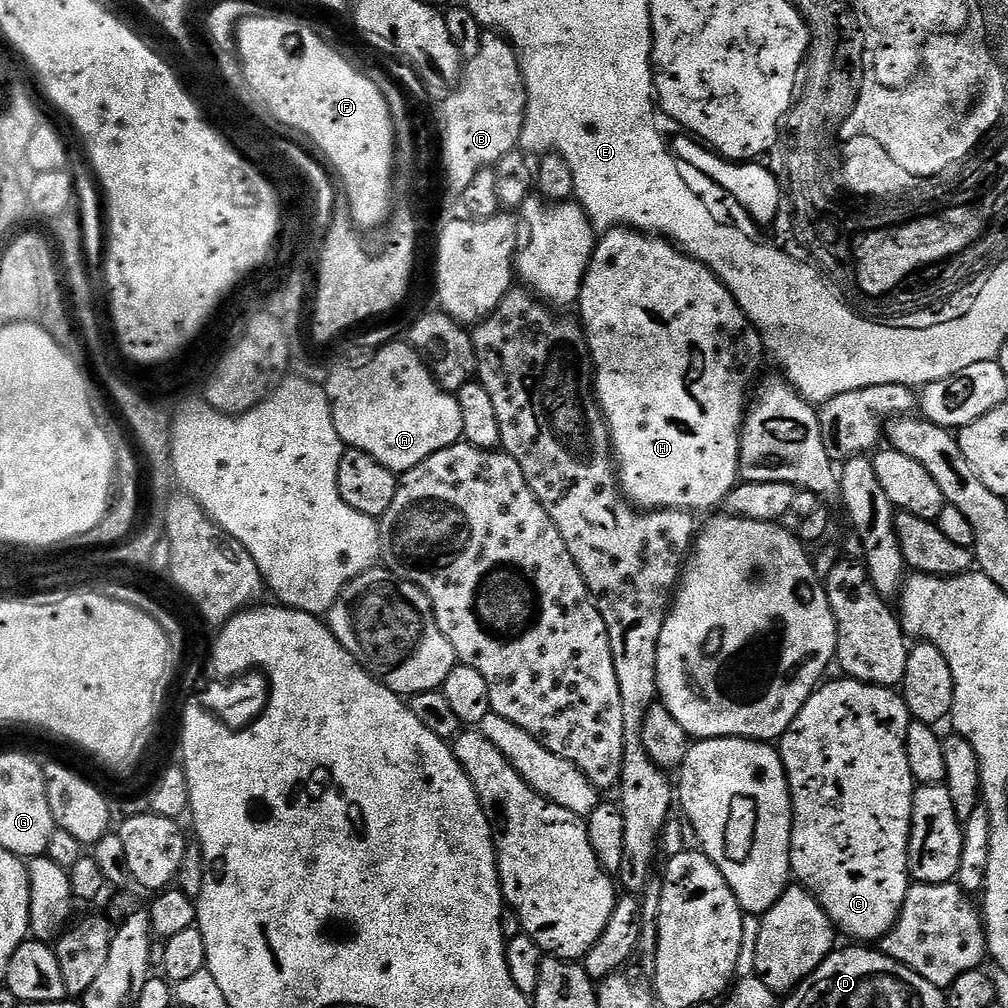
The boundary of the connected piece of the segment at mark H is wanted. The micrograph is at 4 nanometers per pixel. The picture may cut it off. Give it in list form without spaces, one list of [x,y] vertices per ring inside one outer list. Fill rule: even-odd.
[[[617,226],[605,231],[596,241],[592,262],[580,291],[579,308],[578,320],[584,329],[585,338],[588,339],[588,349],[592,355],[594,391],[604,412],[604,421],[608,423],[608,432],[612,435],[612,450],[618,465],[618,479],[623,495],[640,510],[675,510],[699,514],[718,507],[723,500],[725,503],[741,479],[740,437],[746,409],[750,404],[748,387],[755,382],[756,375],[764,364],[764,356],[766,360],[764,339],[760,337],[759,330],[748,321],[748,315],[740,309],[732,291],[703,262],[689,256],[667,239],[627,226]]]

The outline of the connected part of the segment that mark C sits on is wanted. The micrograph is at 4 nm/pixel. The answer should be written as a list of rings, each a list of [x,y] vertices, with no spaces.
[[[851,678],[829,679],[821,683],[812,693],[810,699],[802,706],[802,710],[790,722],[784,735],[778,741],[780,761],[784,764],[784,773],[788,776],[788,789],[792,795],[792,849],[790,862],[792,876],[803,887],[807,888],[820,901],[824,912],[831,918],[833,925],[841,933],[853,936],[856,942],[879,941],[888,932],[900,916],[902,906],[906,902],[906,894],[910,887],[910,873],[908,870],[908,839],[912,833],[912,803],[917,790],[916,779],[910,770],[910,758],[906,754],[906,738],[910,717],[903,695],[899,691],[884,688],[881,684],[864,684],[860,680]]]

